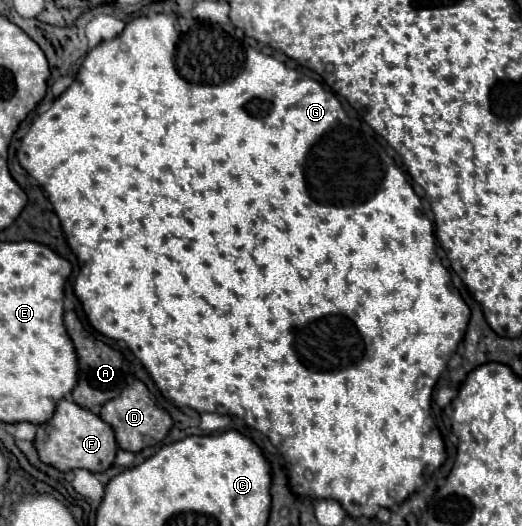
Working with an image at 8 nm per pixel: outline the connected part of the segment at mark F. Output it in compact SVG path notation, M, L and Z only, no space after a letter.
M60 400L54 416L38 426L34 448L40 456L40 460L48 466L54 466L56 470L68 472L76 468L84 468L90 472L104 472L112 466L112 460L116 456L116 440L112 428L100 420L100 416L92 414L86 408L80 408L72 400Z

